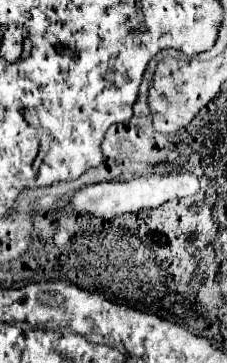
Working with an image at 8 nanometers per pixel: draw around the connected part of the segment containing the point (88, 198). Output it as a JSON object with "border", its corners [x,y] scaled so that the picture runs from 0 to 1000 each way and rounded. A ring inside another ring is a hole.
{"border":[[[789,479],[789,485],[630,485],[568,501],[427,501],[401,512],[357,518],[357,529],[330,534],[322,573],[339,584],[401,584],[445,606],[489,606],[498,595],[604,584],[621,573],[692,573],[736,551],[762,545],[815,545],[850,540],[877,523],[877,496],[859,479]]]}

